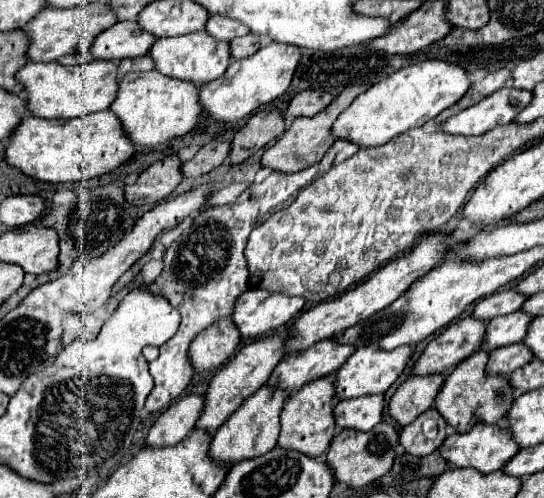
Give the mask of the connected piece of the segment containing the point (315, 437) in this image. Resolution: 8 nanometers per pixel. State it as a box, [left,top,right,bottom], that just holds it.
[278,375,334,457]

